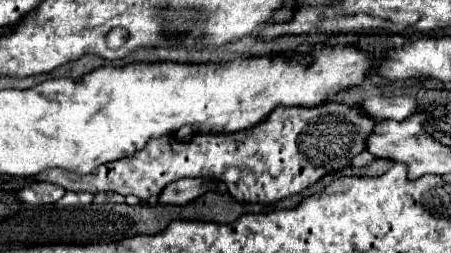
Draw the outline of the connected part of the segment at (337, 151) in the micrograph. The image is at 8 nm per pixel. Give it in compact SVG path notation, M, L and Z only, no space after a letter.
M322 103L316 107L276 107L256 127L228 133L208 135L194 133L188 141L164 135L148 139L144 149L136 155L116 159L116 163L104 163L88 175L72 175L70 171L48 169L30 181L54 183L66 191L88 191L92 195L100 191L114 191L120 195L136 195L148 199L160 195L160 191L182 177L210 177L226 183L230 195L238 201L274 203L282 197L300 193L316 183L320 177L344 169L350 159L366 149L366 139L376 125L358 107L342 103Z

